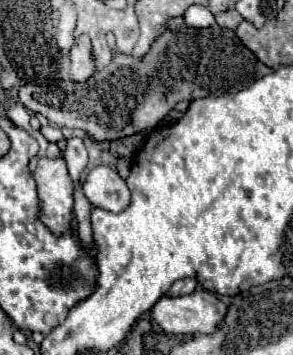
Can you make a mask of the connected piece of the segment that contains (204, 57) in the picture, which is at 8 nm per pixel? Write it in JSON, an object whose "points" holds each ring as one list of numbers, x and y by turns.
{"points":[[220,26,204,30,180,28,158,36,142,60,120,54,108,68,96,72,82,84,62,82,62,90,24,84,18,98,28,110,42,114,60,128,80,128,96,142,110,142,158,126,176,102,192,102,212,94,232,94,248,88,256,78,270,72,272,68,258,62,256,56,236,38,234,30]]}

